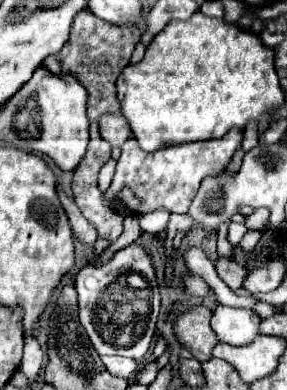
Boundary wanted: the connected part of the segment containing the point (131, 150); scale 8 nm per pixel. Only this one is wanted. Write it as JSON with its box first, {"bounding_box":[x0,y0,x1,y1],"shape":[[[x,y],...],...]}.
{"bounding_box":[104,128,244,214],"shape":[[[232,128],[218,140],[206,140],[198,144],[178,144],[178,148],[164,148],[162,152],[142,152],[134,138],[122,144],[122,156],[116,166],[114,182],[104,192],[106,202],[112,208],[126,208],[132,214],[152,212],[156,208],[168,208],[170,212],[186,214],[194,194],[198,192],[206,176],[218,176],[230,164],[234,152],[242,146],[244,130]]]}

